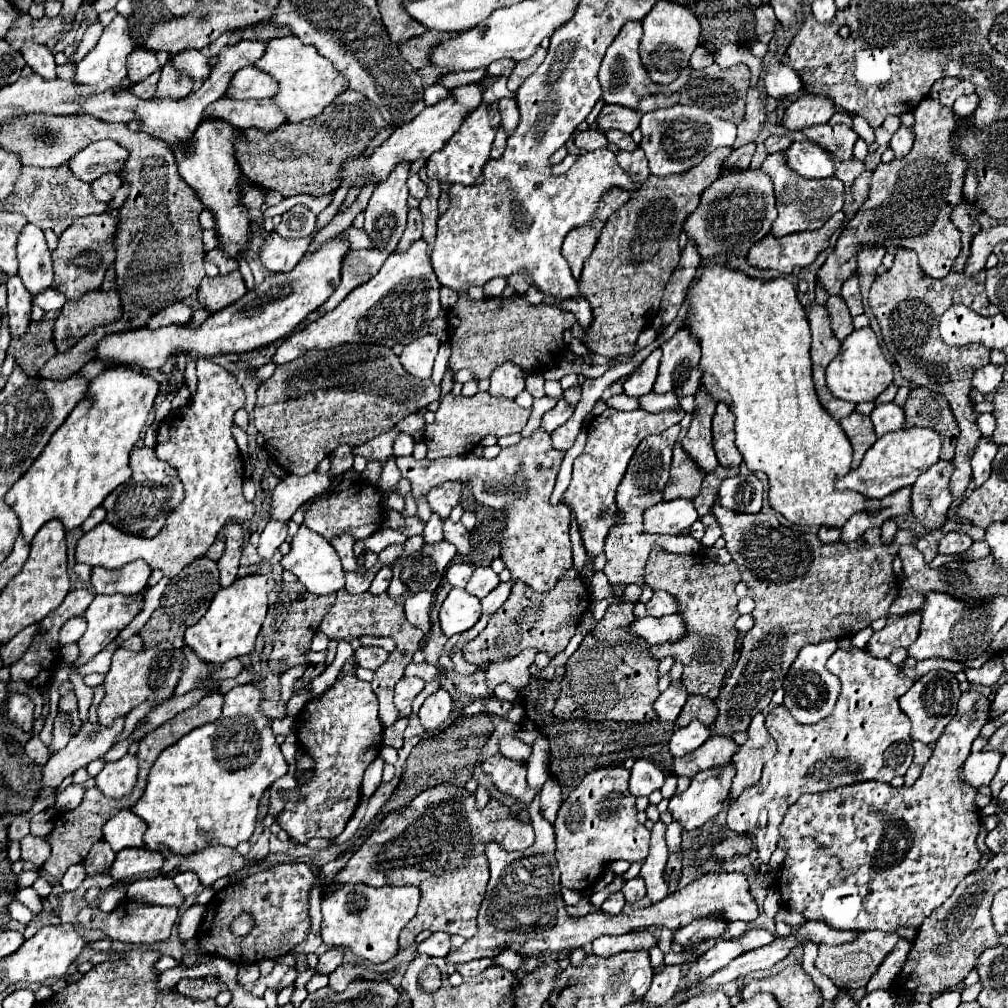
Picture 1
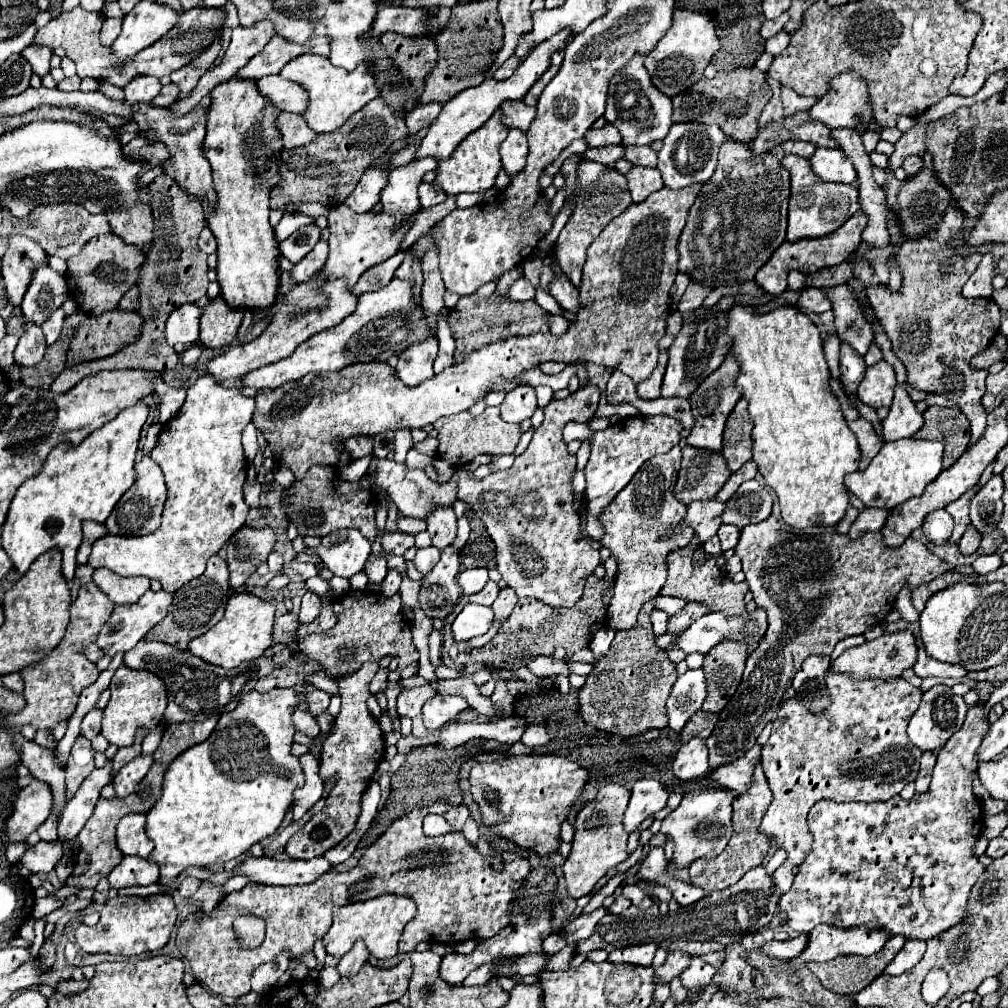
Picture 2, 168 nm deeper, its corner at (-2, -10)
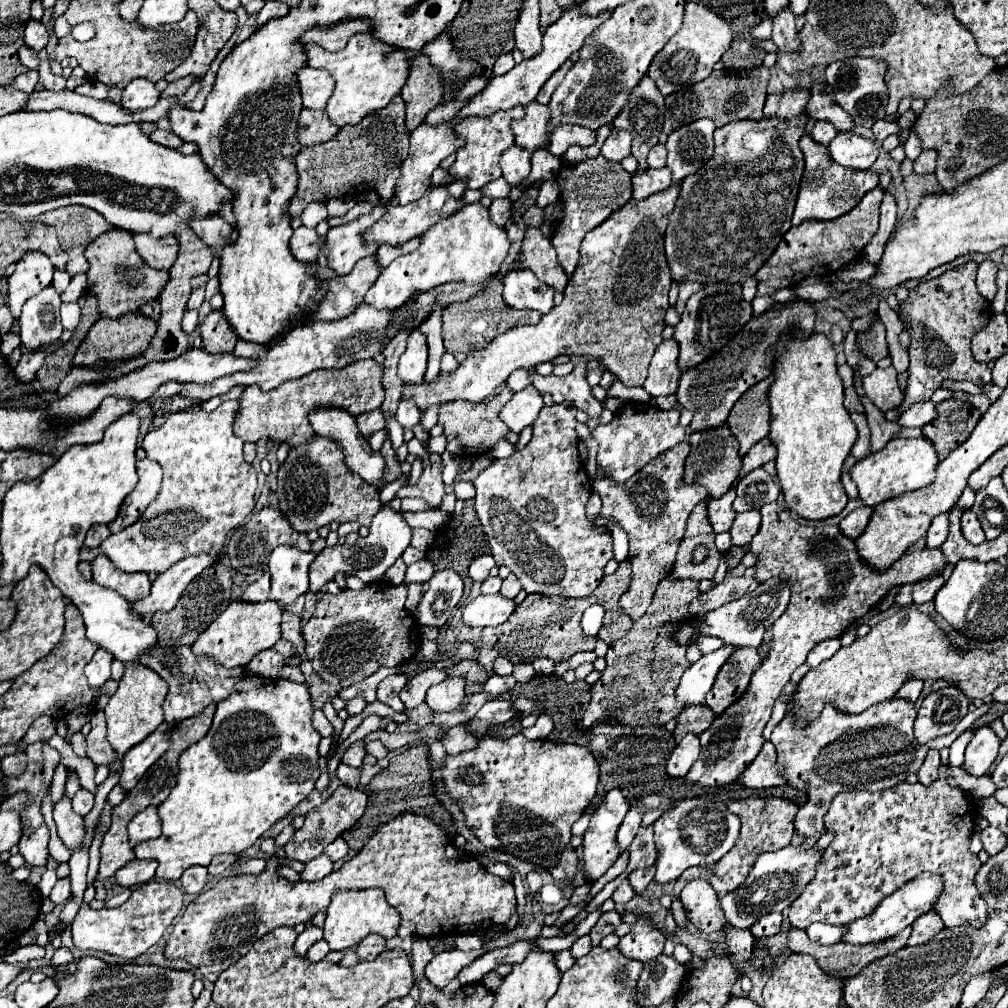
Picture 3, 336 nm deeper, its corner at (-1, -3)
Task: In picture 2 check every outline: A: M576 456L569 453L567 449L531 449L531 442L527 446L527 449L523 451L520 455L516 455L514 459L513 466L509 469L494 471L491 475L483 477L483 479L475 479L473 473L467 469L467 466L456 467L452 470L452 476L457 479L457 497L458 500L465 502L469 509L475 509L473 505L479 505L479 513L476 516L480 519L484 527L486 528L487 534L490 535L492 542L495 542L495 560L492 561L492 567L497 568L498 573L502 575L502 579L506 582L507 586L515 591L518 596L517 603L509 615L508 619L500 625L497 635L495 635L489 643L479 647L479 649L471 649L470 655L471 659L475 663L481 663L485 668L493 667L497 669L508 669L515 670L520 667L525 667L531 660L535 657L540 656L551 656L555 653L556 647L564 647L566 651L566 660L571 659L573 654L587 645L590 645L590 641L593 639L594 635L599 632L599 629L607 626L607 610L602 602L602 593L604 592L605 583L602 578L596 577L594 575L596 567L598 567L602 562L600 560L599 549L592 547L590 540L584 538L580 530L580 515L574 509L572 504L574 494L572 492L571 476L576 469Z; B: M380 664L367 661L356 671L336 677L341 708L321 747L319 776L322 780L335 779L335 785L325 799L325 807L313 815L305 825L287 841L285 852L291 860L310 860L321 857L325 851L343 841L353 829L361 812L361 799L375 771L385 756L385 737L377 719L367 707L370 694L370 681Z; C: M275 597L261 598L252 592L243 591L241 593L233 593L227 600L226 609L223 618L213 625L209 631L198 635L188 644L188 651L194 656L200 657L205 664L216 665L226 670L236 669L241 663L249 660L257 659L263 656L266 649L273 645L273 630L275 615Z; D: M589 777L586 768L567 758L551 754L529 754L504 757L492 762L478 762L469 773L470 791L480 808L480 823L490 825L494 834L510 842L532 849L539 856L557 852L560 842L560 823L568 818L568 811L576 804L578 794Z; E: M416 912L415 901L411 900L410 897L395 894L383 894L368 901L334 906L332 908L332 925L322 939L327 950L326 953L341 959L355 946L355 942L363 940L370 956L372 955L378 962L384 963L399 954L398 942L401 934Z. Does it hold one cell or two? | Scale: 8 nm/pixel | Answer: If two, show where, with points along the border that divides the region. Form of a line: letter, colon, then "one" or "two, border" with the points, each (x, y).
A: two, border (593, 574), (584, 581), (582, 593), (569, 607), (552, 607), (529, 596), (518, 598)
B: one
C: one
D: one
E: one

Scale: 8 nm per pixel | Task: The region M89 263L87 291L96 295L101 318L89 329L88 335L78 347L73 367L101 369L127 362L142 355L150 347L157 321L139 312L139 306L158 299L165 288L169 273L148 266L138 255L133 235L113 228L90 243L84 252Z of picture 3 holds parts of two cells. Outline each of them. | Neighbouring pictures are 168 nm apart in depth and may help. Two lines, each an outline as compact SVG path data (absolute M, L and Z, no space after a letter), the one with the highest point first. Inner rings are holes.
M116 228L90 243L84 255L89 263L88 273L85 274L87 291L96 295L101 317L114 319L139 311L139 306L160 297L170 279L169 273L148 266L142 256L138 255L131 233Z
M139 311L130 312L118 318L101 317L91 326L88 335L78 347L73 359L73 367L101 369L127 362L142 355L150 347L154 333L157 330L157 321L148 318Z

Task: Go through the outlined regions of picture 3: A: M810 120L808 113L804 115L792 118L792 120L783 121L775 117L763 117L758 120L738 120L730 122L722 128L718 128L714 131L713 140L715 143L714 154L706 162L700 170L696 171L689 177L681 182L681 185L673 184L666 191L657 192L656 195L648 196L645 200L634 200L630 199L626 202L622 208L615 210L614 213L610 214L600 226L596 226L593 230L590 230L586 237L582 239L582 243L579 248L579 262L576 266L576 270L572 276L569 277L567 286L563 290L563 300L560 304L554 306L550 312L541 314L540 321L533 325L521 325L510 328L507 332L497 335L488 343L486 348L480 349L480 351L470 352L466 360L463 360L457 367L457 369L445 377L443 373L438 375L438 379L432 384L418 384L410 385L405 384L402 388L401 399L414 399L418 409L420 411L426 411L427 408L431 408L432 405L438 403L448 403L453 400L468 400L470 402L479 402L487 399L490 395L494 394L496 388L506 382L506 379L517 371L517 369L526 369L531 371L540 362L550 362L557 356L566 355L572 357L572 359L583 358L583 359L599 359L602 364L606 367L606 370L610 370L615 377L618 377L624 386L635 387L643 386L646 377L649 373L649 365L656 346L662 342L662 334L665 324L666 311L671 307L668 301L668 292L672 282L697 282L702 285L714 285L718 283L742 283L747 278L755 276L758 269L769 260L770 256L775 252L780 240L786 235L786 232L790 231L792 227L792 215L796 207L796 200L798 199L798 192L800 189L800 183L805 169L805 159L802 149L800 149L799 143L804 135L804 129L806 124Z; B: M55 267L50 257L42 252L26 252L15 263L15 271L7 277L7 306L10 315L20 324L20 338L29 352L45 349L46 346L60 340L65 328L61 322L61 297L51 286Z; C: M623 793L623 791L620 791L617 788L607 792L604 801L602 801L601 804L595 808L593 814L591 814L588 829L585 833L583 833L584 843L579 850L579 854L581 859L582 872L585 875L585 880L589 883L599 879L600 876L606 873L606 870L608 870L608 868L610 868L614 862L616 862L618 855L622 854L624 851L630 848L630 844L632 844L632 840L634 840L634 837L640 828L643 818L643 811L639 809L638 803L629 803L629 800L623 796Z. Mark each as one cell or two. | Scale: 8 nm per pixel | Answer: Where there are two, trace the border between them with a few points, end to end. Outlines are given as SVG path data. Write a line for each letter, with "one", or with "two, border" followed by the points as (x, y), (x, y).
A: two, border (681, 185), (675, 204), (667, 216), (663, 235), (665, 260), (669, 267), (672, 281)
B: two, border (50, 286), (44, 287), (23, 304), (17, 320)
C: two, border (632, 804), (617, 827), (615, 834), (615, 842), (619, 853)

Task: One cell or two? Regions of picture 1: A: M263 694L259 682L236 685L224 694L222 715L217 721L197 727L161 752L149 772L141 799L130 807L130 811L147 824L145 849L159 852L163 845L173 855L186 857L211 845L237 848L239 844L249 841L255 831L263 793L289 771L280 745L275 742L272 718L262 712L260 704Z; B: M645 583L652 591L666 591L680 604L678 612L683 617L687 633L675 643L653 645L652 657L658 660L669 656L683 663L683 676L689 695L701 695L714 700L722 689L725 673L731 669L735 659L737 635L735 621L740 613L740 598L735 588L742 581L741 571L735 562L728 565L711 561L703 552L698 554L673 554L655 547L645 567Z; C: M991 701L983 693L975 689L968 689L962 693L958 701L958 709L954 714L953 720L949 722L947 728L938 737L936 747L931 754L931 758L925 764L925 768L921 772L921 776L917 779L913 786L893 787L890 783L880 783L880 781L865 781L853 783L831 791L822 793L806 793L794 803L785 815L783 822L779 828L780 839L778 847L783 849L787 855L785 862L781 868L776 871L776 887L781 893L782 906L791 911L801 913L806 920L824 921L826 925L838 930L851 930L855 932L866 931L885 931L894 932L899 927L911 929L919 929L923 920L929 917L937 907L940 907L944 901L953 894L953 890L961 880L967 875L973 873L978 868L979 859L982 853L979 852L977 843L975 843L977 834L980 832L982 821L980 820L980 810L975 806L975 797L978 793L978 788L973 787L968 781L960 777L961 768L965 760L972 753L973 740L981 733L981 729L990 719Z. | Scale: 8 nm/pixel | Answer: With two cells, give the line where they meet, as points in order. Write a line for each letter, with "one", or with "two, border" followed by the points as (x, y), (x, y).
A: one
B: one
C: one

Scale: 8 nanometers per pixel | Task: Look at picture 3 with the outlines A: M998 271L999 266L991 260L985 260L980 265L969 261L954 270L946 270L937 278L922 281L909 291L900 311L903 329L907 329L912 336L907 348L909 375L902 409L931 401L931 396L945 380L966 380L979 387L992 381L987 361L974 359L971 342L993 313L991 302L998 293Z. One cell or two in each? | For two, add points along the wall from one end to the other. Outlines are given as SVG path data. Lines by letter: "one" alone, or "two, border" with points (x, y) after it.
A: two, border (978, 265), (974, 283), (977, 291), (990, 302)

